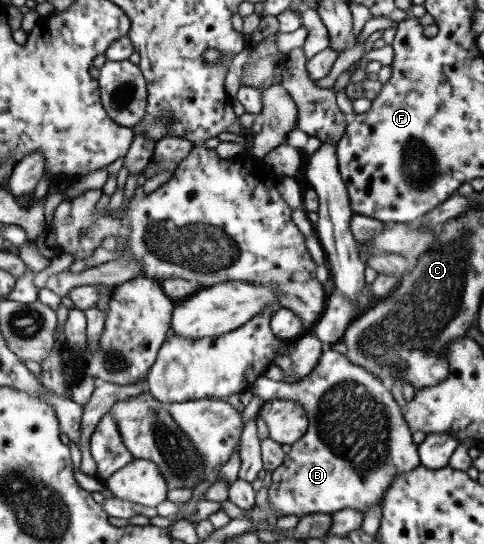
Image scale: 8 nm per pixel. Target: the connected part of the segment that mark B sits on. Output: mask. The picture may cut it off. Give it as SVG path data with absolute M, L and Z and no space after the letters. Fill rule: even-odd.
M323 351L313 370L295 383L275 382L260 375L251 389L252 395L262 403L275 399L299 403L308 419L304 434L288 447L285 458L271 474L269 503L280 517L332 513L343 508L355 508L364 513L375 504L380 507L383 494L395 476L419 465L417 444L413 443L412 433L402 416L403 410L393 400L387 384L381 383L363 368L349 363L341 353Z

